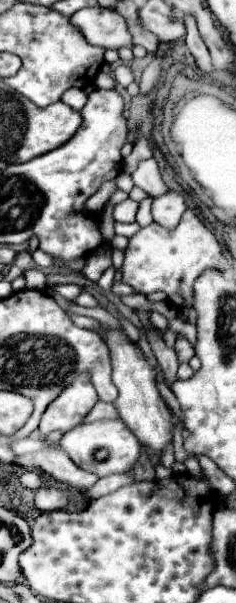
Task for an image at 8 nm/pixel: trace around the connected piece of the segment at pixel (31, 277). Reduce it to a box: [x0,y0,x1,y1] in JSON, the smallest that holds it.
[24,270,46,290]

